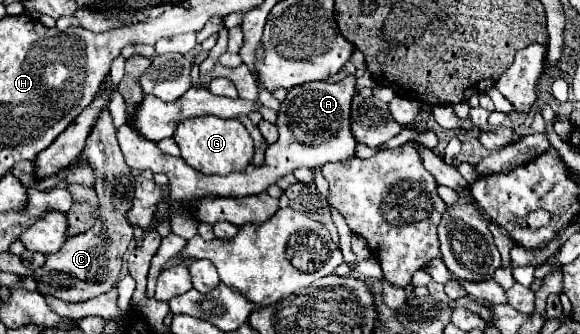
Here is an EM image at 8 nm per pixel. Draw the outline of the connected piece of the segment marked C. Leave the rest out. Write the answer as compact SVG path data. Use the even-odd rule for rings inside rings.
M107 107L101 109L91 133L87 137L83 155L95 175L95 191L97 191L99 205L101 205L99 219L95 221L93 229L89 229L83 235L69 237L57 253L45 255L43 267L33 271L33 275L31 275L31 279L35 279L37 291L41 295L53 295L67 303L87 301L87 299L93 299L93 297L113 289L119 279L119 273L121 273L123 255L129 247L129 241L133 239L133 229L125 223L125 215L133 201L135 177L131 175L131 167L127 167L123 161L123 153L121 153L121 149L117 145L117 137L115 137L113 117Z

